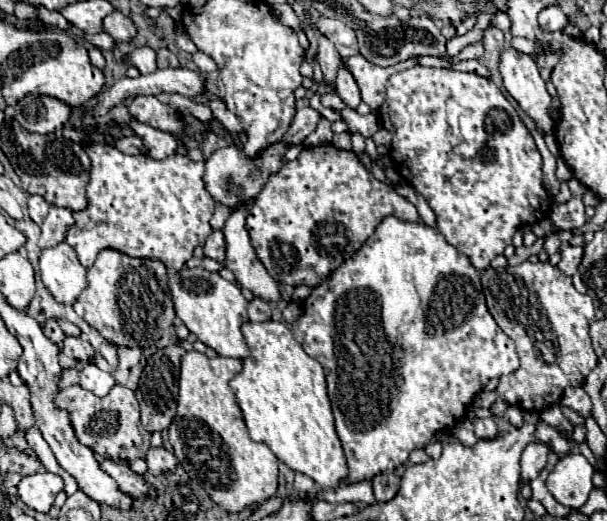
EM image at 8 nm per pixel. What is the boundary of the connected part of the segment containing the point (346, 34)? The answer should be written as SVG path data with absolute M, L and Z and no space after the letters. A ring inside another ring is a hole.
M321 16L317 20L317 30L321 34L325 34L337 48L337 52L347 58L347 56L355 56L359 52L357 38L355 36L355 30L345 26L341 20L335 20L335 18L325 18Z

